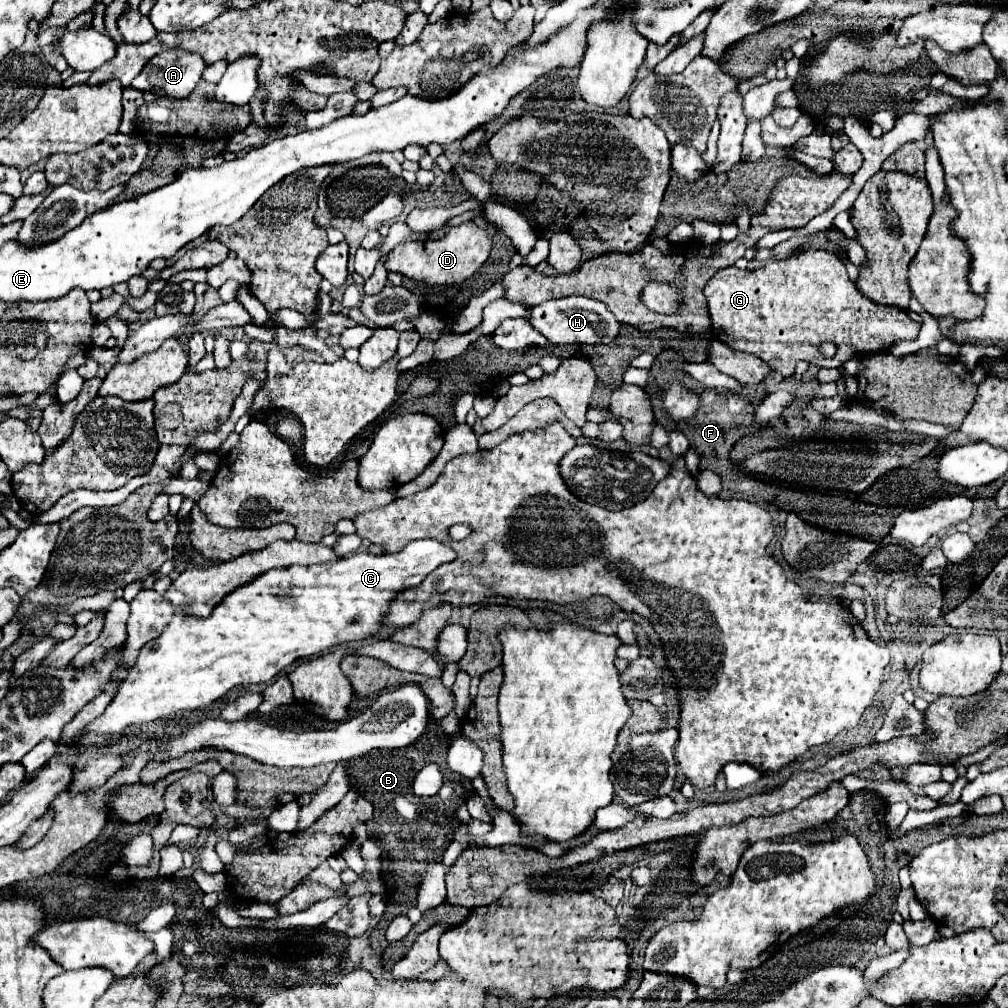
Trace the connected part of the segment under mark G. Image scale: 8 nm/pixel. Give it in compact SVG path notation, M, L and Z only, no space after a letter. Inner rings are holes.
M807 250L799 256L789 256L785 260L771 260L761 270L741 270L734 265L719 270L707 284L705 296L713 320L713 336L735 350L743 350L759 356L771 368L779 370L783 376L793 374L799 360L809 360L823 368L839 368L849 360L853 350L887 350L897 340L915 340L921 324L913 322L905 310L897 306L877 306L869 302L849 280L843 262L827 250ZM825 340L835 342L837 354L825 358L821 354L821 344Z

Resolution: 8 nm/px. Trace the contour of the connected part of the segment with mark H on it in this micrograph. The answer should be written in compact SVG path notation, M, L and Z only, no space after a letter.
M569 296L561 300L547 300L529 310L527 322L541 332L551 344L609 344L617 336L619 322L597 300L583 296Z

